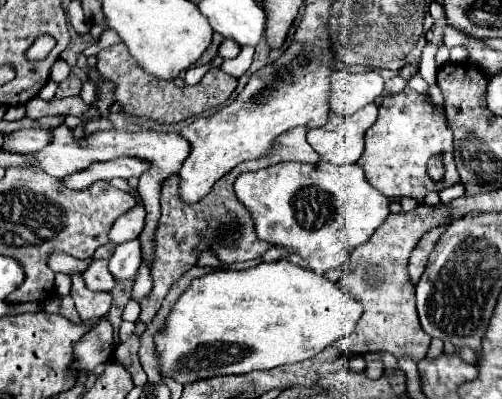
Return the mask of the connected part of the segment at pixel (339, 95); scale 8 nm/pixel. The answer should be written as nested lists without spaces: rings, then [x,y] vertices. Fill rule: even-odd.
[[[340,69],[332,75],[332,99],[330,107],[342,117],[354,115],[368,103],[374,103],[384,91],[384,79],[376,71],[350,73]]]

